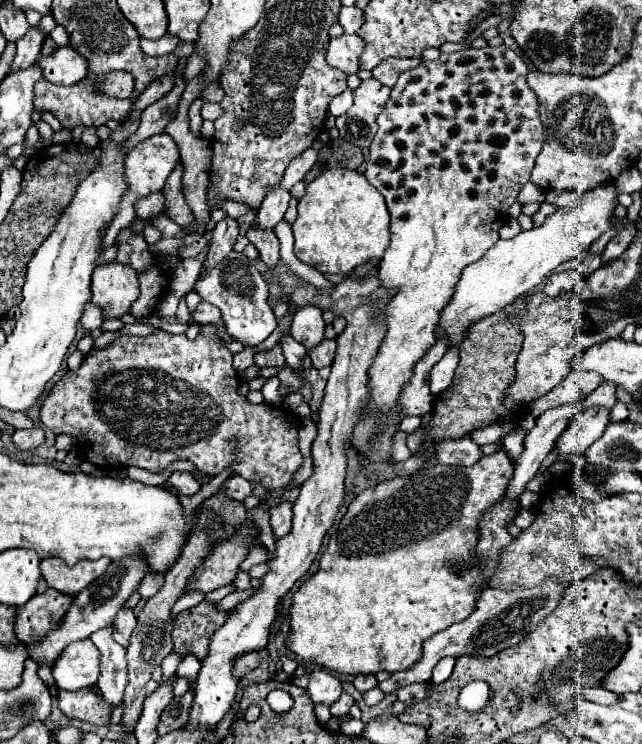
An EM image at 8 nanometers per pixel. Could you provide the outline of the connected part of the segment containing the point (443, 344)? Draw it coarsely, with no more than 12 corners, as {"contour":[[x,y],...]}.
{"contour":[[449,337],[429,349],[399,397],[405,415],[425,415],[435,397],[429,373],[447,351]]}

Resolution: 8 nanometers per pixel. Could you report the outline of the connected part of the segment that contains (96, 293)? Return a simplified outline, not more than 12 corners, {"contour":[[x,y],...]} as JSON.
{"contour":[[119,261],[93,271],[91,301],[119,319],[139,295],[137,273]]}

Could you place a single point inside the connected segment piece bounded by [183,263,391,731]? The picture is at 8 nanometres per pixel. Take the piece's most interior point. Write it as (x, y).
(246, 630)

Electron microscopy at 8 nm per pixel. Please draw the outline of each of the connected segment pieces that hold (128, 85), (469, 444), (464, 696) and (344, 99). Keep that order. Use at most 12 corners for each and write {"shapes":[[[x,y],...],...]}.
{"shapes":[[[125,71],[109,73],[101,91],[127,99],[133,93],[133,77]],[[469,437],[437,441],[437,461],[471,467],[481,459]],[[471,681],[459,693],[459,707],[481,711],[491,697],[485,681]],[[347,89],[329,103],[331,115],[339,117],[351,107],[353,91]]]}

